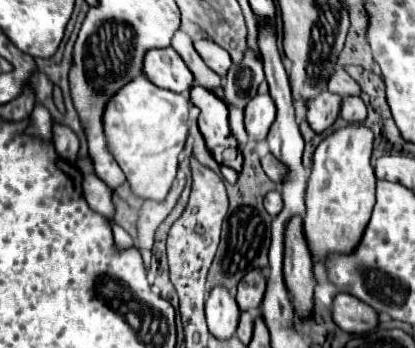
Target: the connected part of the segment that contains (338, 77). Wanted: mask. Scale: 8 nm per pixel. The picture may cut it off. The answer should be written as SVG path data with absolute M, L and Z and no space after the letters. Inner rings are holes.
M334 70L332 78L328 80L328 90L336 92L340 96L352 96L352 94L360 94L360 86L344 72L344 70Z

